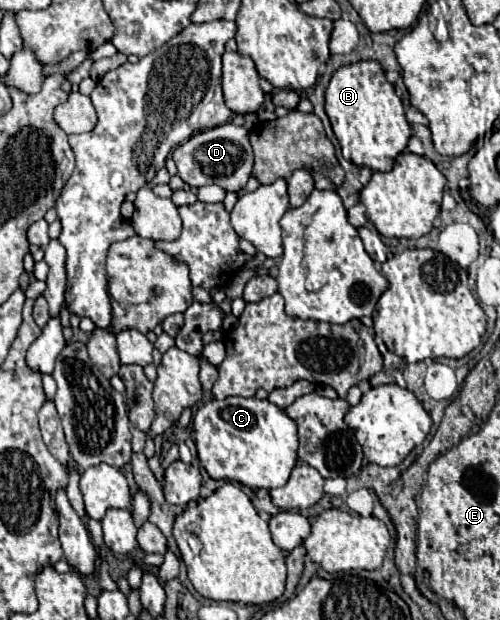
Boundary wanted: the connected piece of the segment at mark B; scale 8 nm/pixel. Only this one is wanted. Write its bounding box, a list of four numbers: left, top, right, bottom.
[326,60,412,172]

